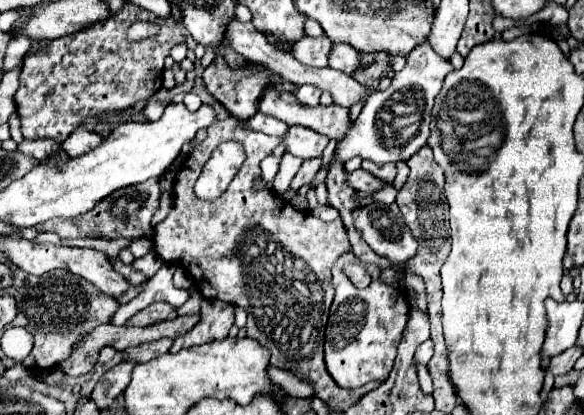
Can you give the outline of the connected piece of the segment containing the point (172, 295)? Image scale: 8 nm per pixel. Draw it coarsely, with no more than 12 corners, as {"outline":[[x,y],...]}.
{"outline":[[164,262],[141,294],[119,306],[109,324],[123,326],[127,320],[155,302],[179,308],[189,290],[173,286],[178,265]]}

